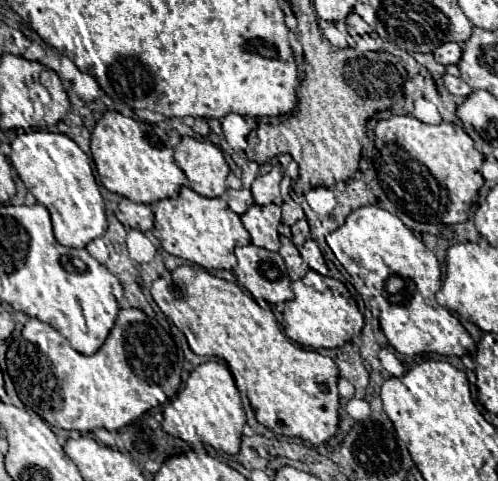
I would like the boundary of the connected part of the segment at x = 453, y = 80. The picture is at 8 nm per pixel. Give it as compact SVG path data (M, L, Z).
M444 74L444 86L448 88L450 94L454 94L458 98L466 98L472 92L472 88L462 78L456 78L456 76L450 76L450 74Z

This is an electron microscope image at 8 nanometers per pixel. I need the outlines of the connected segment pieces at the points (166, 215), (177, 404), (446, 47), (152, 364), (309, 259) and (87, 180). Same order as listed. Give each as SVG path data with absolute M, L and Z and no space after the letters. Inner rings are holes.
M184 186L176 198L152 204L152 212L155 219L152 232L162 242L162 248L168 254L184 258L206 270L220 270L220 268L234 270L236 268L234 248L238 240L244 240L240 244L250 242L250 234L242 226L240 216L232 212L222 198L200 196L188 186Z
M210 360L196 366L190 378L186 380L186 384L178 390L178 394L163 410L164 432L182 438L184 442L190 444L202 442L226 454L238 454L242 426L246 424L246 414L242 408L239 389L236 387L234 378L223 361Z
M456 42L442 44L440 48L434 50L434 58L436 58L440 64L444 64L444 66L448 66L448 64L458 64L458 62L460 62L460 56L462 56L462 48L460 48L460 44L456 44Z
M122 308L120 312L118 312L118 318L116 318L116 322L114 322L114 328L112 328L112 332L108 334L108 338L106 338L106 342L102 344L102 348L96 352L96 354L92 354L92 356L84 356L84 354L80 354L80 352L76 352L66 340L64 340L64 336L60 334L60 332L56 332L50 324L46 324L46 322L40 322L38 318L30 318L28 322L26 322L26 326L24 326L24 330L22 330L22 336L20 336L20 340L16 342L12 342L10 344L10 348L8 348L8 354L6 354L6 364L8 364L8 374L10 374L10 378L12 378L12 382L14 382L14 386L16 386L16 392L18 392L18 398L24 402L24 406L26 408L30 408L30 410L34 410L34 412L38 412L38 416L42 416L50 426L54 426L54 428L64 428L64 430L78 430L80 434L84 434L84 432L92 432L92 430L96 430L96 428L106 428L106 430L118 430L118 428L122 428L122 426L126 426L128 422L132 422L132 420L136 420L138 416L142 416L146 410L150 410L150 408L154 408L154 406L158 406L158 404L162 404L162 402L166 402L168 400L168 396L166 396L166 392L164 392L164 384L169 382L169 384L178 388L181 384L181 368L177 366L178 364L178 350L176 344L174 344L174 340L172 336L162 328L162 326L158 326L158 322L156 320L152 320L152 318L148 318L142 310L138 310L138 308Z
M306 240L304 246L300 248L300 254L302 254L304 262L306 262L312 270L316 270L316 272L322 274L322 276L328 274L328 268L326 268L326 262L324 262L324 258L322 258L322 252L320 252L320 248L318 248L318 244L316 244L314 240Z
M52 132L20 134L12 142L10 162L28 192L48 208L54 236L62 246L84 248L88 242L104 236L108 228L104 198L92 174L90 158L78 148L74 140Z

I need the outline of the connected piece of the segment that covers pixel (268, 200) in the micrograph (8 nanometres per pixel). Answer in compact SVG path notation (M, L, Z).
M274 166L268 174L264 176L258 176L254 182L252 182L252 196L254 196L254 202L264 206L264 204L282 204L282 198L280 198L280 180L284 176L284 170L282 166Z

